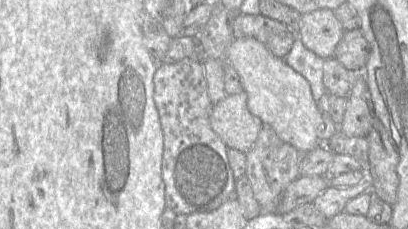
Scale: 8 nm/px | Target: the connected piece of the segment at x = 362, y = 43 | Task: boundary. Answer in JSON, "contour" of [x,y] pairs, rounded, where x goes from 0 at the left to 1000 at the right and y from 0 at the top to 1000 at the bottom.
{"contour":[[[868,127],[843,140],[816,253],[863,323],[890,323],[904,240],[907,205],[897,166],[882,127]]]}

